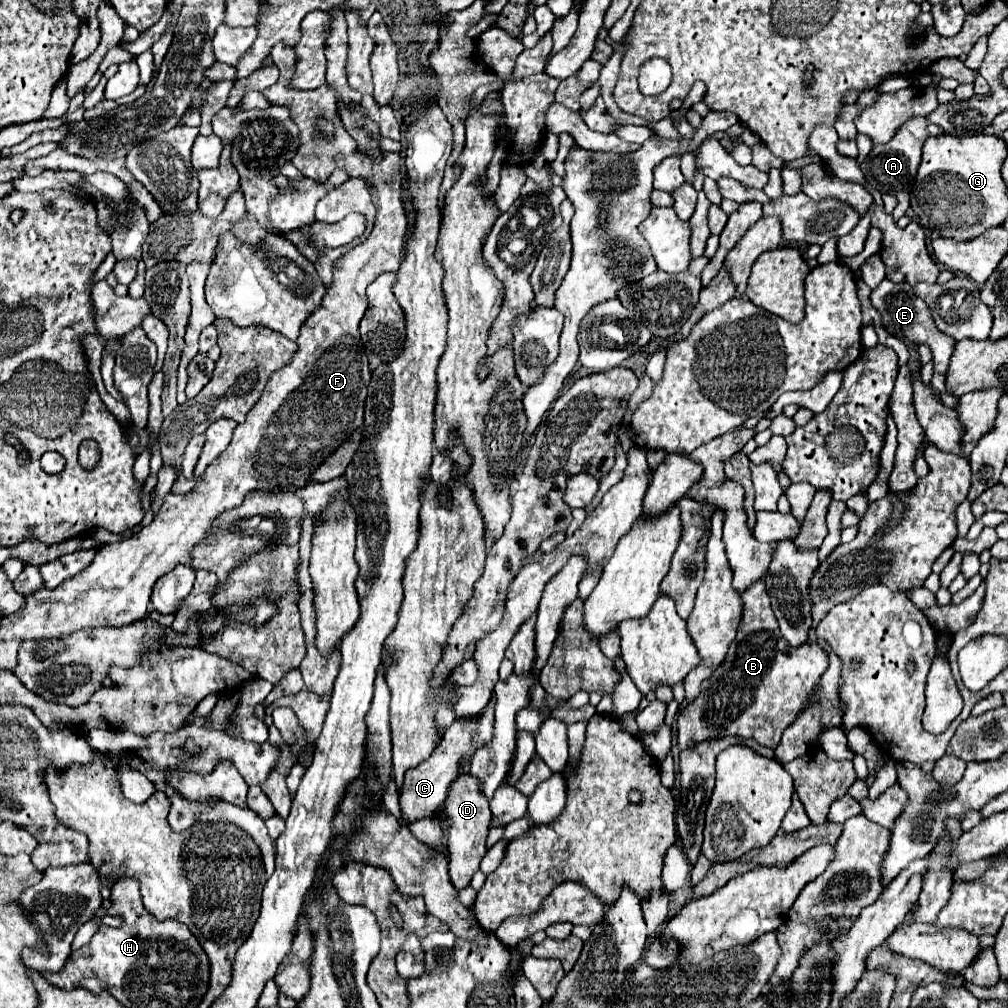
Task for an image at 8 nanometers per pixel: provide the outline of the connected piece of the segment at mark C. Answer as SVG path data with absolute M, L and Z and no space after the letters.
M492 693L490 703L486 705L486 709L480 715L474 715L472 719L456 719L446 729L438 751L434 751L434 755L430 755L430 759L422 761L420 767L406 771L404 785L400 791L400 809L402 809L402 815L406 821L424 819L424 817L434 815L446 799L446 789L448 789L450 781L454 781L460 775L462 763L468 757L472 757L480 747L490 743L492 731L494 731L494 703L496 703L496 695Z

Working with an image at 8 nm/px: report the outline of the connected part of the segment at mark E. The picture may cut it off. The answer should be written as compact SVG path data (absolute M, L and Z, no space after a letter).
M884 279L870 295L870 301L872 301L872 307L880 313L882 317L882 325L884 329L898 337L898 339L906 339L908 343L914 343L914 345L928 345L930 351L932 351L932 365L934 365L934 377L932 377L932 389L936 389L940 393L940 399L946 407L954 407L954 403L958 403L958 399L946 395L946 389L944 389L944 375L946 375L946 367L948 367L948 361L950 361L950 355L952 355L952 349L954 349L954 339L950 339L948 335L942 335L942 331L936 329L934 325L934 319L930 315L930 309L926 307L926 303L914 295L914 289L910 283L894 283L890 279Z

